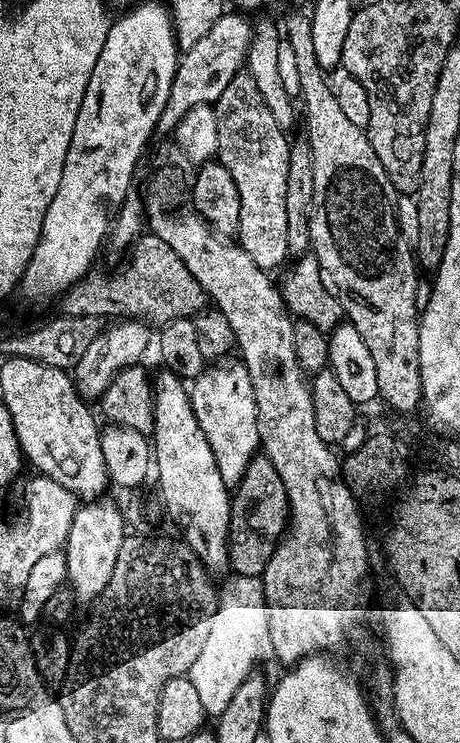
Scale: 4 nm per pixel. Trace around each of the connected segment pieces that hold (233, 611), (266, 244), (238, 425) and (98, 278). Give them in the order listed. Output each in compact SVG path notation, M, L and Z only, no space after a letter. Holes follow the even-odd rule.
M233 575L231 579L219 593L219 607L210 625L210 635L187 675L188 680L194 682L194 690L198 690L205 713L212 718L218 718L222 710L226 710L238 686L242 686L242 682L253 675L255 668L252 667L264 655L269 655L272 646L263 579L238 575Z
M247 70L230 78L226 90L214 105L218 122L218 163L230 170L240 203L238 243L254 258L258 267L273 270L290 256L286 246L286 166L288 145L285 129L280 128L263 101L257 83Z
M243 363L227 364L209 367L201 376L191 381L190 395L198 426L202 426L202 434L206 434L206 442L210 442L210 450L214 452L218 474L222 474L224 484L235 486L239 484L242 474L246 474L246 466L253 456L257 455L260 435L250 374Z
M159 242L153 244L149 252L137 254L136 260L140 263L137 268L128 264L113 276L103 276L102 273L96 272L97 270L92 270L87 276L81 277L76 284L63 293L63 315L105 318L116 316L112 318L138 320L149 326L163 326L175 320L195 317L202 308L200 283L194 278L194 274L190 274L190 270L180 265L178 254L174 254L170 245ZM144 264L149 264L152 268L147 268Z

